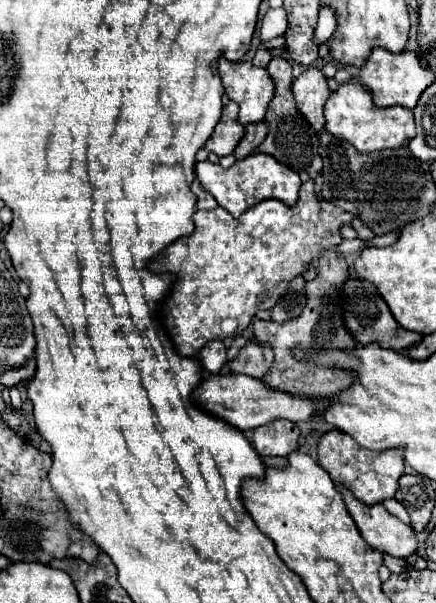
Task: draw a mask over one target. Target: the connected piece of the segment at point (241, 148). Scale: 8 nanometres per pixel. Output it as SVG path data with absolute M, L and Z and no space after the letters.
M257 122L257 124L247 124L245 126L245 136L241 140L241 144L235 148L235 158L245 158L249 154L253 154L257 150L257 146L263 142L267 134L267 124L265 122Z

